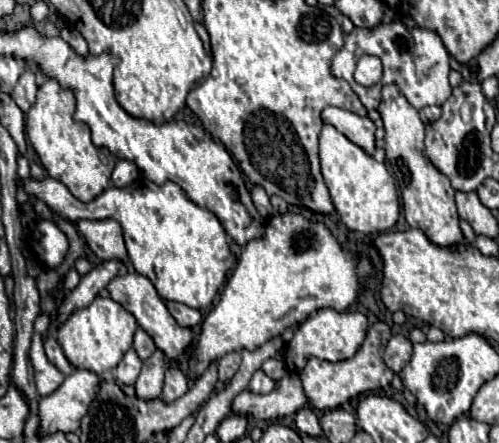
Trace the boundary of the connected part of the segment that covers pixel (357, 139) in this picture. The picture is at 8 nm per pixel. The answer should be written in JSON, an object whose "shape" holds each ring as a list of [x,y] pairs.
{"shape":[[[325,108],[321,112],[321,120],[323,124],[333,124],[367,154],[375,152],[375,124],[367,116],[357,116],[355,112],[343,108]]]}

